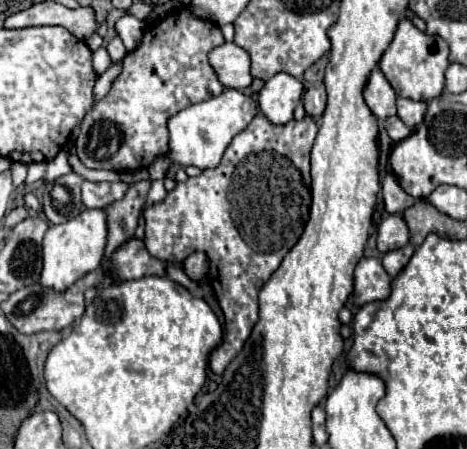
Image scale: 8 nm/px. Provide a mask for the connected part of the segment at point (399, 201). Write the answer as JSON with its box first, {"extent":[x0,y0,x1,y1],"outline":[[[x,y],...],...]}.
{"extent":[383,174,421,214],"outline":[[[387,174],[383,180],[383,198],[385,198],[385,210],[389,214],[397,214],[407,210],[409,206],[417,204],[421,198],[413,198],[411,194],[407,194],[399,182],[395,180],[393,174]]]}

